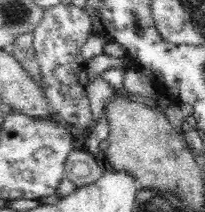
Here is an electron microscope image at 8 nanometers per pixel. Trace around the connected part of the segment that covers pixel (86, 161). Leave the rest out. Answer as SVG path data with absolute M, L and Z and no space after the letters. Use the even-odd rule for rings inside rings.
M75 148L67 157L65 176L73 182L76 189L83 185L91 185L97 181L105 171L101 158L94 158L85 149Z

